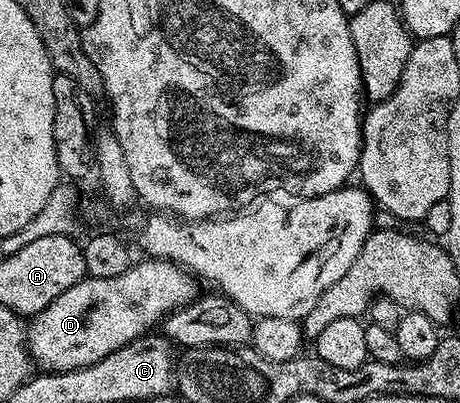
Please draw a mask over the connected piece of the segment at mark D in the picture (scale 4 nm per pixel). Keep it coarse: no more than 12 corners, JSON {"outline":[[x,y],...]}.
{"outline":[[143,258],[78,280],[30,317],[44,372],[101,362],[196,299],[196,277]]}

